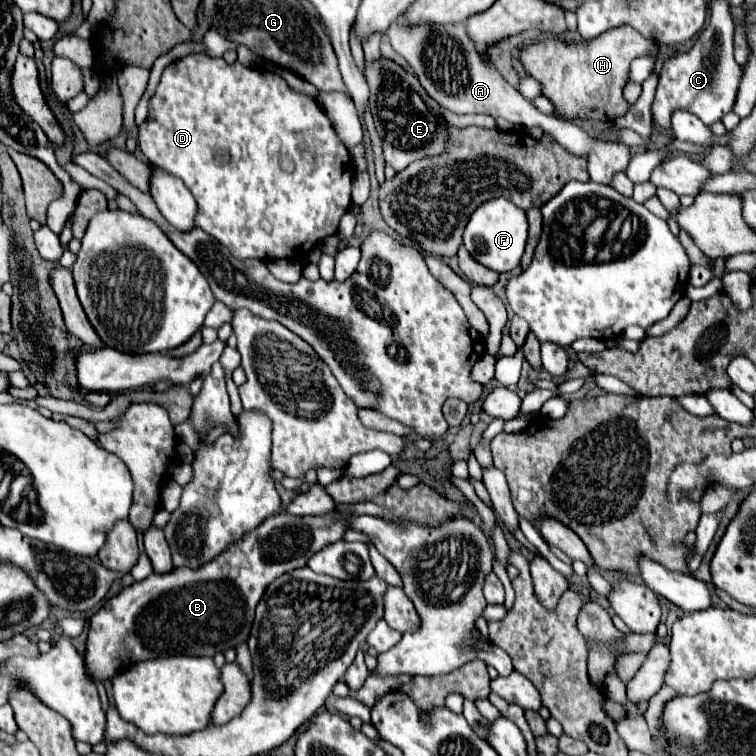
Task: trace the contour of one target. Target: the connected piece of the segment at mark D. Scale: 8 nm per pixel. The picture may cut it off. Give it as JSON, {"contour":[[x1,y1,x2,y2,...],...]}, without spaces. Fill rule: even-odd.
{"contour":[[192,53,186,55,174,63,170,63,162,79,158,83,158,89,154,97,150,99,148,107,148,117,146,121,138,127,138,145,142,153,148,157,148,161,172,175,178,175,184,185,190,189,198,203,198,213,196,213,196,225,204,229,208,235,212,235,216,241,220,241,236,259,250,259,258,257,262,261,272,261,272,259,304,259,308,251,312,251,322,239,328,235,334,235,338,229,340,217,350,209,352,199,350,199,350,181,352,181,352,157,344,143,334,135,334,127,330,127,330,119,326,113,318,107,316,101,306,99,306,95,298,95,296,91,290,91,288,83,274,71,266,69,250,69,240,63,228,65,224,59,214,59,202,53]]}

